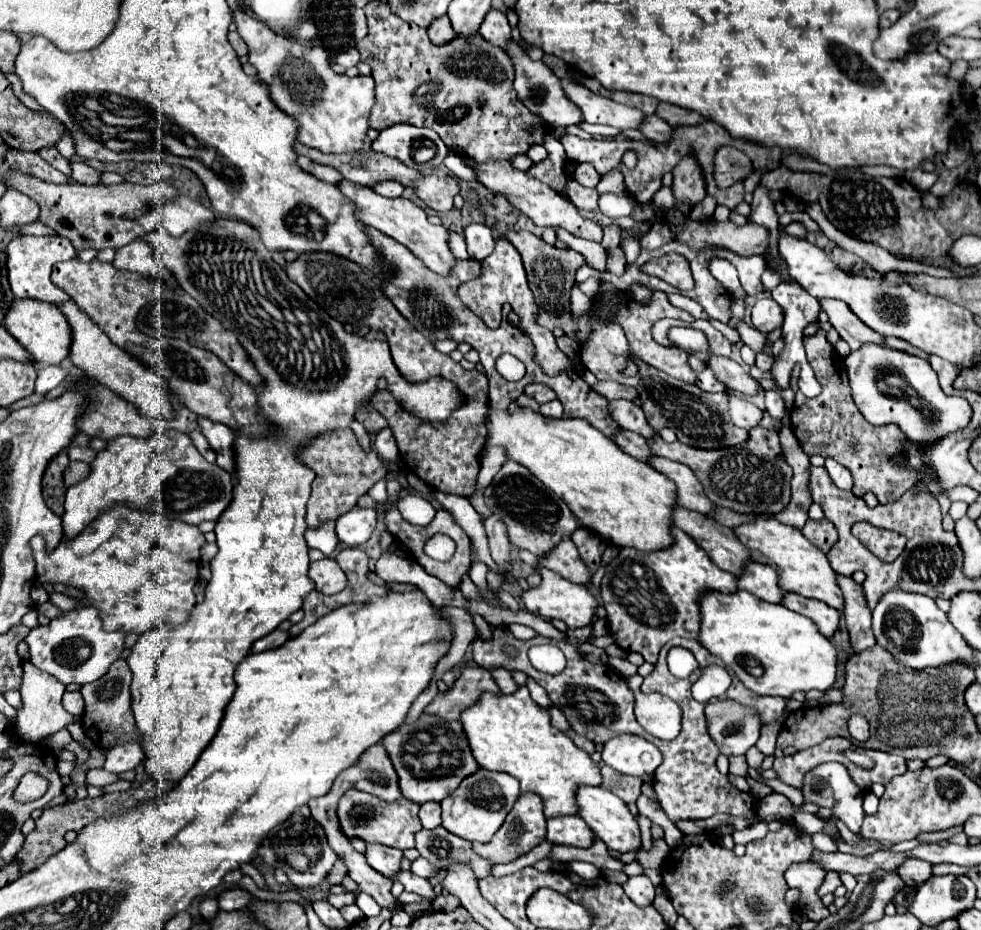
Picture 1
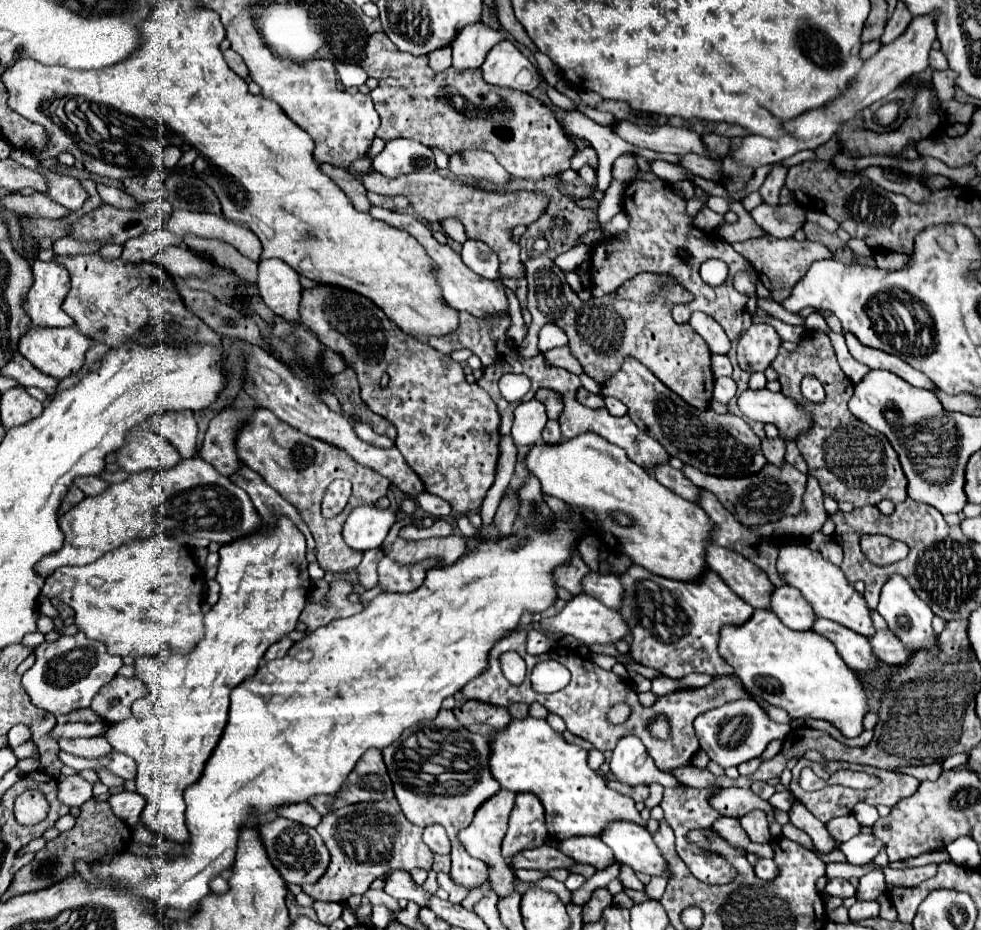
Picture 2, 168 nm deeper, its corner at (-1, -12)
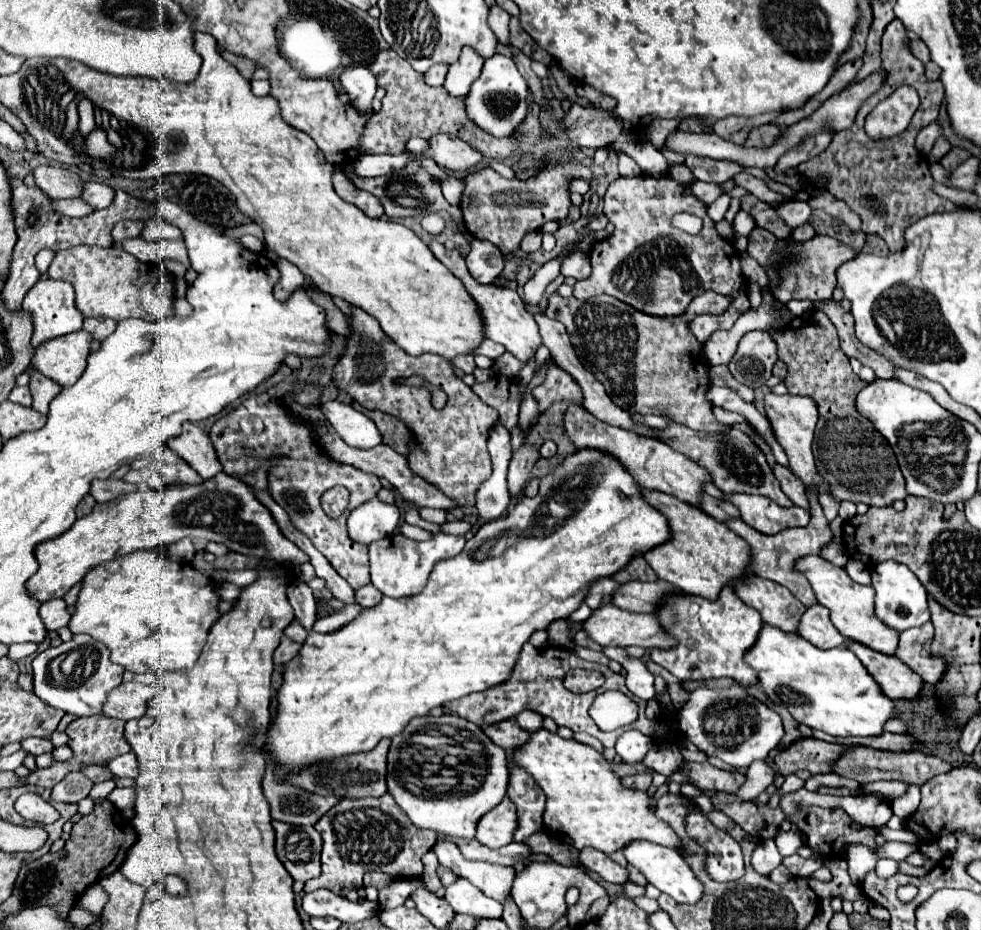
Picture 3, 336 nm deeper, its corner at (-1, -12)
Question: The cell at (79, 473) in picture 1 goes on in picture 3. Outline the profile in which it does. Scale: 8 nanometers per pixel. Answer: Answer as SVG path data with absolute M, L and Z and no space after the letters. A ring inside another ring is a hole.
M105 478L105 480L93 480L89 494L91 494L97 502L109 502L109 500L115 500L117 496L121 496L121 494L125 494L125 492L133 492L135 488L137 488L135 484L127 484L127 482L123 482L123 480Z

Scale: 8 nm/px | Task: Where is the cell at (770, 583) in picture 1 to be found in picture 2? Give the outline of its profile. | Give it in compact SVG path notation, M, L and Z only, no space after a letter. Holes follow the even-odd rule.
M781 586L773 592L771 610L779 616L779 620L785 626L789 626L797 632L813 630L813 622L817 618L813 614L813 608L809 606L809 602L805 602L805 598L799 594L799 590L791 588L791 586Z

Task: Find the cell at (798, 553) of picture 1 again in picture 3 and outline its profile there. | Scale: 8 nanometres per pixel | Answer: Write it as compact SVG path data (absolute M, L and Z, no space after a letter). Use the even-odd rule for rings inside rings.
M803 556L803 558L799 558L795 562L795 568L809 580L809 584L811 584L811 588L815 592L817 602L823 604L825 608L829 608L833 626L845 638L855 640L855 642L861 642L861 644L865 644L865 646L869 646L869 648L873 648L873 650L877 650L881 654L889 654L889 656L895 654L899 632L889 630L889 626L885 626L875 616L875 610L873 610L875 590L873 590L873 586L861 586L861 584L853 582L849 578L849 574L845 572L845 568L833 566L831 562L827 562L821 556Z

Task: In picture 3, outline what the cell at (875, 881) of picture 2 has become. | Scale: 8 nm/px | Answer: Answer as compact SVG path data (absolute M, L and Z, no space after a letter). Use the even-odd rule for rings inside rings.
M881 860L881 862L877 862L875 872L877 872L879 878L889 878L889 876L893 876L897 872L897 862L893 862L893 860Z

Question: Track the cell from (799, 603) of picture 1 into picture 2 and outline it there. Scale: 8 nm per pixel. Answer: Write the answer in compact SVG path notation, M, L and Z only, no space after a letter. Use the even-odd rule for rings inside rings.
M817 618L813 630L817 634L825 636L827 640L831 640L835 644L839 656L853 670L869 674L879 668L879 658L873 654L869 640L865 636L859 636L859 634L851 632L849 628L843 628L837 622L831 622L825 618Z

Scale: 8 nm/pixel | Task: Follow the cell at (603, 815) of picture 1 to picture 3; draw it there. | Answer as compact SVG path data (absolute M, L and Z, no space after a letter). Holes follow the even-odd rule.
M633 840L621 852L625 854L627 862L631 866L635 866L647 878L647 882L651 882L653 886L657 886L661 892L669 894L673 900L683 902L683 904L693 904L693 902L697 902L701 898L703 886L695 878L695 874L691 872L689 864L681 858L681 854L677 850L665 848L665 846L657 846L657 844L647 842L647 840Z

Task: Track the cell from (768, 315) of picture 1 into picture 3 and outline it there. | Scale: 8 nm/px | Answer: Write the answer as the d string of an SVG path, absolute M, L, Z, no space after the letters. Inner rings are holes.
M765 330L747 332L729 362L729 372L745 386L757 388L767 382L777 362L777 344Z

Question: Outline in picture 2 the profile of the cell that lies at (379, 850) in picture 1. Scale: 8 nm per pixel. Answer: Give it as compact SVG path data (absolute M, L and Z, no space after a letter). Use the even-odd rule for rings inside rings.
M393 870L387 874L385 878L385 892L393 898L405 898L409 902L415 902L419 908L425 908L425 902L429 902L431 894L425 892L421 886L417 886L409 872L403 872L403 870Z

